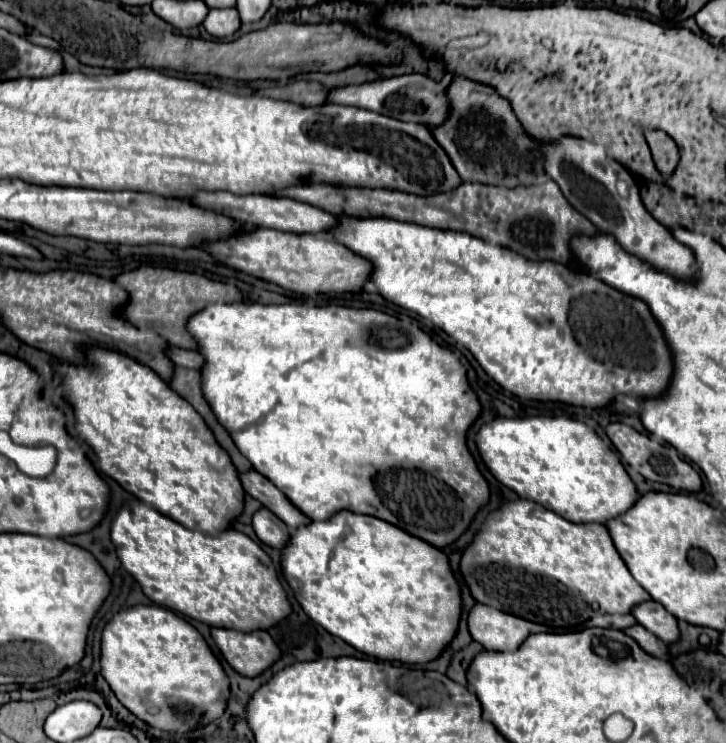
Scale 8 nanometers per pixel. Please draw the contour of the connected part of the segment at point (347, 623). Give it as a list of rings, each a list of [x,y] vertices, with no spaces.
[[[340,511],[334,517],[330,517],[328,521],[314,521],[308,527],[300,527],[300,529],[292,531],[290,545],[284,547],[282,569],[286,573],[284,577],[290,583],[298,603],[310,615],[310,619],[316,621],[318,625],[322,625],[328,633],[344,639],[348,645],[352,645],[354,649],[362,651],[364,655],[370,655],[370,657],[376,657],[376,659],[386,659],[386,661],[400,661],[400,663],[430,663],[430,661],[438,659],[440,653],[456,637],[458,623],[460,623],[460,613],[462,613],[462,589],[458,585],[456,575],[450,569],[450,561],[448,561],[446,553],[442,553],[434,545],[428,545],[426,541],[422,541],[422,539],[418,539],[418,537],[414,537],[414,535],[410,535],[410,533],[406,533],[406,531],[402,531],[402,529],[382,521],[382,519],[378,519],[378,517]]]

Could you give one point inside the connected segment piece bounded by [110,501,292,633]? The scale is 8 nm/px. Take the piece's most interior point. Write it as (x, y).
(226, 580)

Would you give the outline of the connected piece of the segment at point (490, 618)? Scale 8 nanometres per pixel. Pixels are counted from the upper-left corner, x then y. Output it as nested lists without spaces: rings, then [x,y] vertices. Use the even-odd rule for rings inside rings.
[[[476,605],[470,611],[468,629],[472,639],[482,643],[488,651],[514,651],[530,635],[544,631],[538,623],[530,623],[486,605]]]

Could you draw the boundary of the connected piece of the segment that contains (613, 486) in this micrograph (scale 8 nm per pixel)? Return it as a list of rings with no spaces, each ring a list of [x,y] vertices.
[[[500,417],[478,431],[476,445],[500,483],[572,523],[604,525],[624,515],[640,497],[610,441],[571,417]]]

